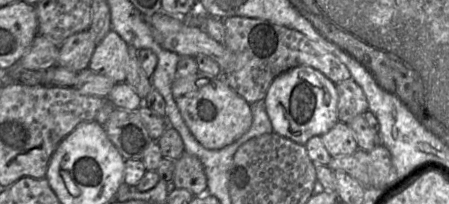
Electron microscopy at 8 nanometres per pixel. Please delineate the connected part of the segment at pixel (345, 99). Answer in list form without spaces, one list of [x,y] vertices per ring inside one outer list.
[[[351,78],[336,84],[338,94],[338,120],[350,123],[354,118],[368,110],[366,96],[361,87]]]

